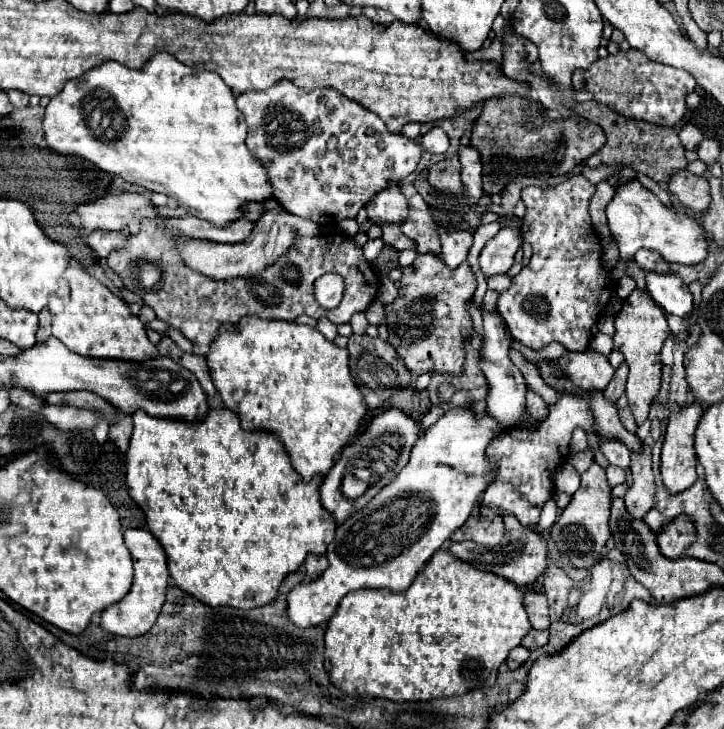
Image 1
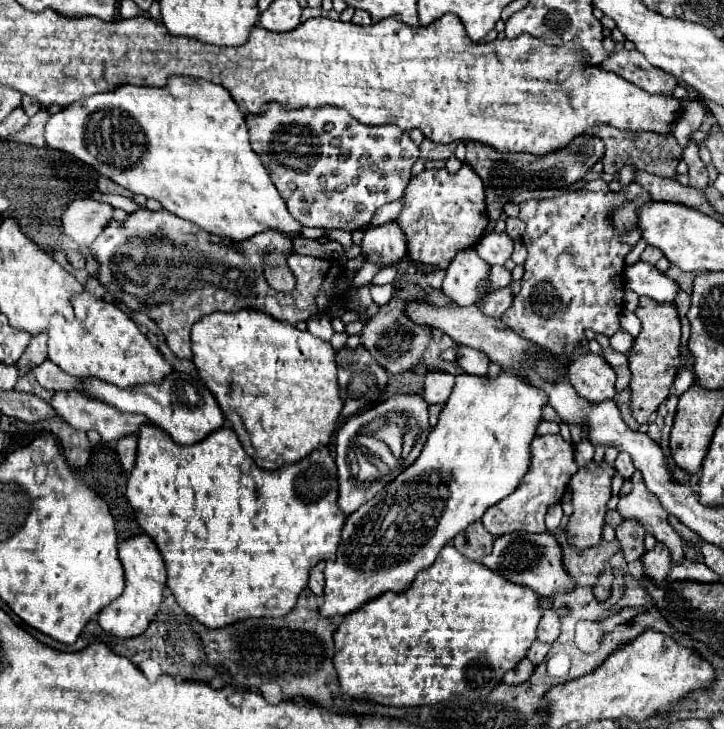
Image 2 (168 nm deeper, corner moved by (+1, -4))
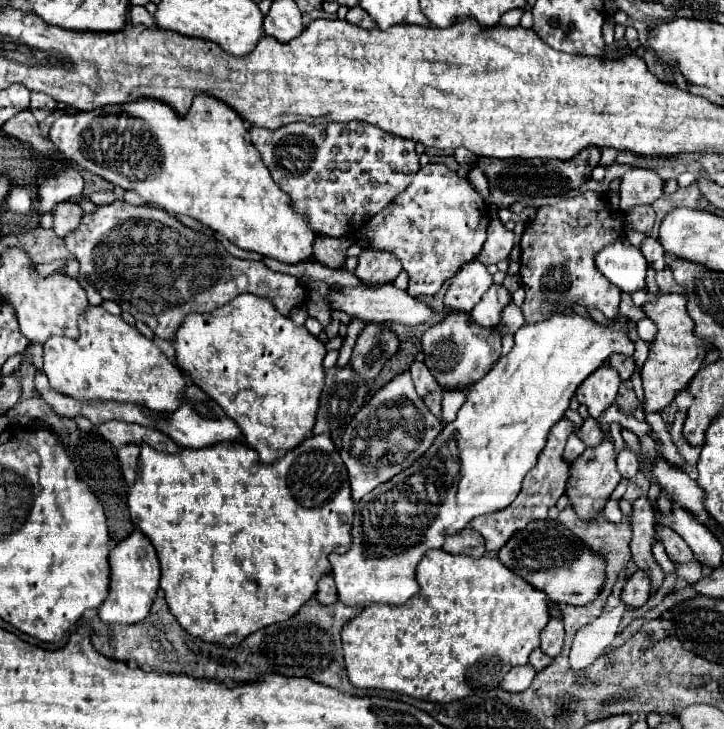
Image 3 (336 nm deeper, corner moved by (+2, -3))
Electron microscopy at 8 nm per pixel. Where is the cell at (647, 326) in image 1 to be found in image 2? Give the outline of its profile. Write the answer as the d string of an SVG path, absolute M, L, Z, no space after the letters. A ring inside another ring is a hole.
M640 297L636 315L642 321L642 331L634 339L632 349L628 351L632 371L630 409L638 423L648 423L648 419L656 413L658 405L668 399L670 387L678 371L684 367L680 357L680 317L674 303L654 303L646 297Z

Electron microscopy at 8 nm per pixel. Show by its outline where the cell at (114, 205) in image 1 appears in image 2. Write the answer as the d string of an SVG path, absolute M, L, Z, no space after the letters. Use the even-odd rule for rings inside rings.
M76 199L64 211L64 233L74 239L82 249L102 233L106 223L112 219L112 207L92 199Z

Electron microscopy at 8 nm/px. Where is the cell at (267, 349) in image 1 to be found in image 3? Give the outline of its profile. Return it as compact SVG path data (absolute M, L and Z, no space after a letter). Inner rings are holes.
M241 294L229 306L219 306L209 314L191 314L177 330L173 344L181 370L189 372L193 382L239 424L245 442L259 452L263 464L273 464L311 436L325 384L323 358L327 348L305 326L295 326L291 318L279 314L271 302L253 294Z

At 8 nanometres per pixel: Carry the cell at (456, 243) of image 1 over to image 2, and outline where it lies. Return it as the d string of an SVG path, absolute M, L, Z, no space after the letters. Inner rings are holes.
M466 249L458 253L446 269L442 291L456 305L474 305L492 291L488 275L490 265L482 261L474 249Z

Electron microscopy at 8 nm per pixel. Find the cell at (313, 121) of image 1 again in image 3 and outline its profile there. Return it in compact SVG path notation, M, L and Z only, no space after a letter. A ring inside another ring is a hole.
M353 120L349 124L305 124L293 122L277 130L267 130L253 126L251 140L261 160L269 168L275 184L285 190L291 198L291 206L299 216L309 220L309 226L317 234L325 236L355 236L361 228L387 206L399 192L403 192L419 170L419 156L415 152L415 142L389 134L373 124Z

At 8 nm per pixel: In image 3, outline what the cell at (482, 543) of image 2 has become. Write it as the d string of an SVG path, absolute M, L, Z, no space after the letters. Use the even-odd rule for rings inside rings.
M465 528L465 530L445 538L443 550L453 552L453 554L471 556L471 558L481 558L487 554L485 538L481 538L481 534L477 534L477 530L473 530L473 528Z

